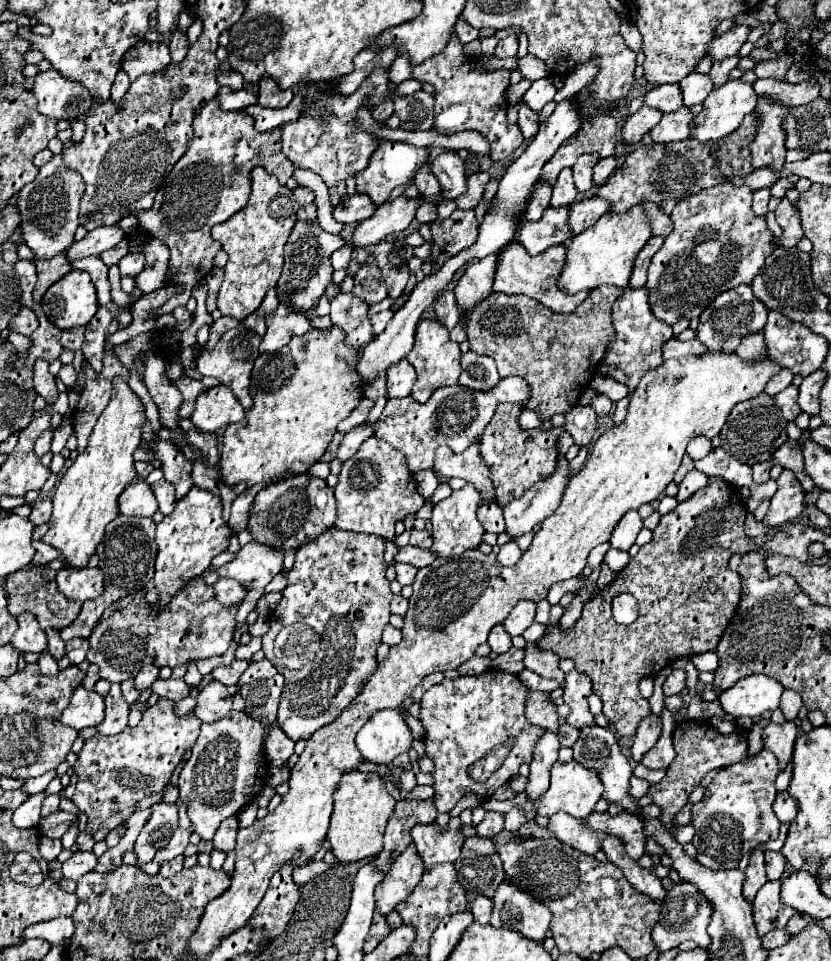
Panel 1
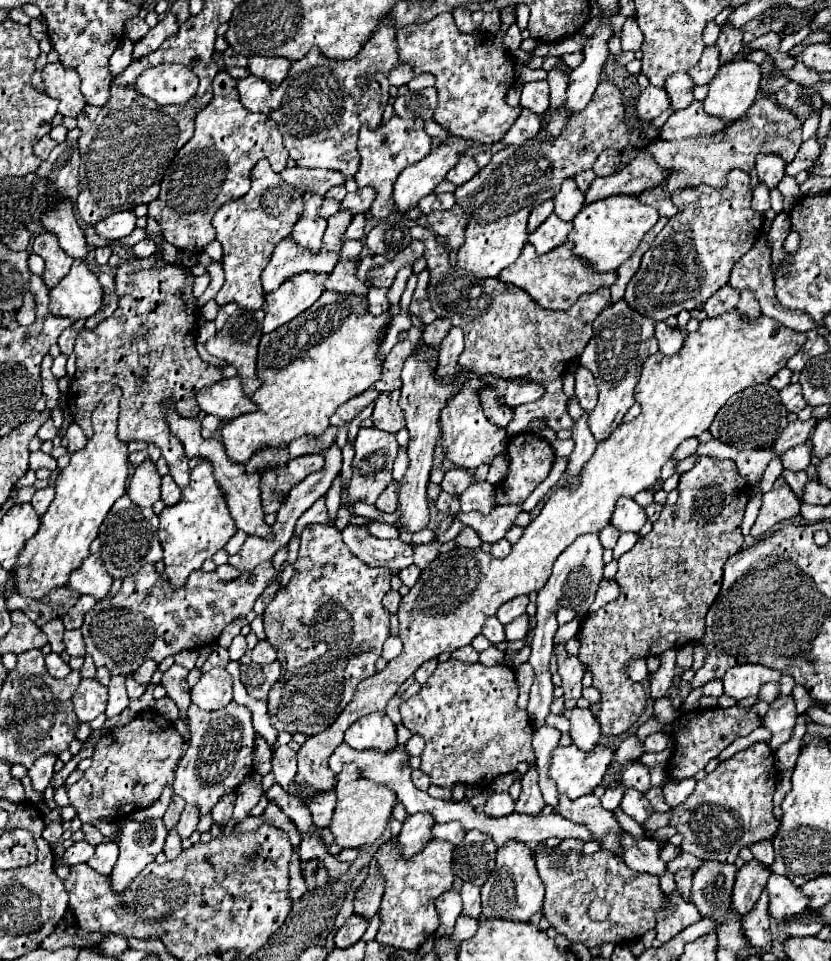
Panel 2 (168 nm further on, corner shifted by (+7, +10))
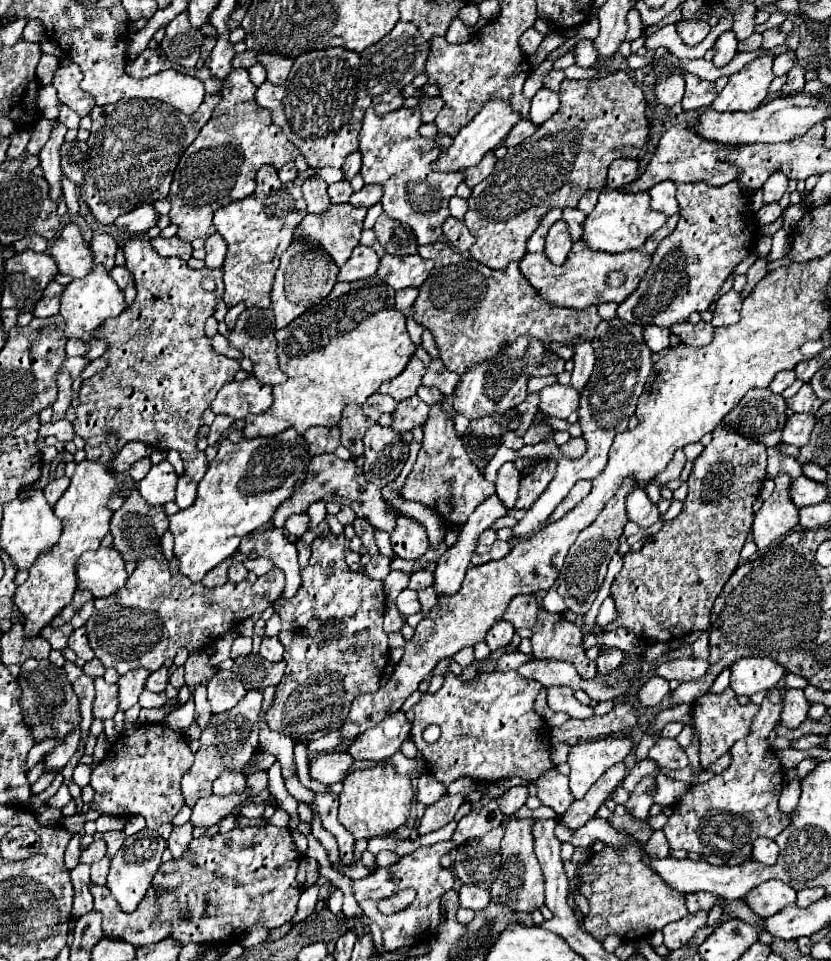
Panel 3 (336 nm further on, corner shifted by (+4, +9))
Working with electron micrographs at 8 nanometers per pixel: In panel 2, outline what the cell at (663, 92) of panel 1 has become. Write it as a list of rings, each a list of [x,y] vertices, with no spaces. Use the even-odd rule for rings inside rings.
[[[677,72],[673,76],[669,76],[663,84],[663,88],[667,90],[667,96],[671,100],[671,108],[679,110],[679,108],[687,108],[693,102],[693,80],[687,76],[687,72]]]

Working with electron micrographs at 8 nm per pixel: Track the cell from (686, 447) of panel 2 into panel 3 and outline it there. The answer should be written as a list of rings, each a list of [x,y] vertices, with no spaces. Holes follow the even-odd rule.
[[[678,449],[678,451],[674,453],[672,461],[668,463],[668,467],[666,467],[664,471],[660,471],[654,479],[656,479],[660,485],[664,485],[664,483],[668,483],[668,481],[678,479],[678,477],[680,477],[680,473],[682,473],[682,469],[684,469],[684,463],[686,463],[686,455],[684,455],[684,451],[682,451],[682,449]]]

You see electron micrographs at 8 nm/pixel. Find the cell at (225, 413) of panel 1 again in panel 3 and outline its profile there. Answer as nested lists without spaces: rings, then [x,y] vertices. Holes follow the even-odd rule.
[[[254,375],[244,381],[226,383],[216,399],[212,401],[212,411],[230,415],[234,419],[244,419],[248,413],[264,413],[272,405],[272,387],[262,385]]]

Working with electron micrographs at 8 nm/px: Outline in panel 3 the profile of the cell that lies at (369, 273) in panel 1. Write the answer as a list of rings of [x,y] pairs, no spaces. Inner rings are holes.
[[[384,255],[378,267],[378,277],[382,277],[390,287],[420,287],[428,273],[432,271],[432,261],[416,255]]]

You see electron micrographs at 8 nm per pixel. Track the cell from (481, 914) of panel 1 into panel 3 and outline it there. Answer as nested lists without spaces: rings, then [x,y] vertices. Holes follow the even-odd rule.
[[[462,885],[458,889],[458,897],[460,897],[460,907],[468,907],[468,909],[484,909],[490,901],[490,893],[486,889],[480,889],[476,885]]]

